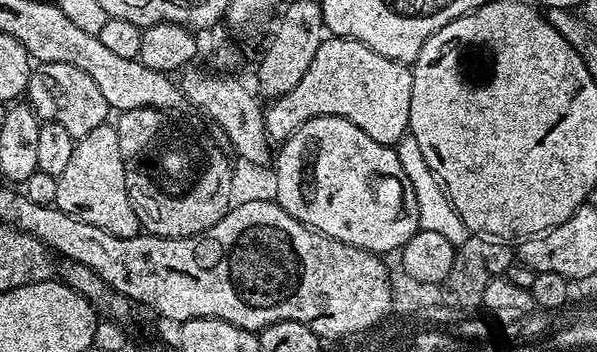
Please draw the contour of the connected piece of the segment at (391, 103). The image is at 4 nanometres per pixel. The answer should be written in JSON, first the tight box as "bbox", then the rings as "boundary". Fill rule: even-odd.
{"bbox":[263,35,413,147],"boundary":[[[331,35],[321,43],[321,47],[317,47],[317,55],[313,55],[309,71],[301,75],[301,83],[297,83],[293,91],[274,98],[266,106],[263,119],[267,136],[275,143],[286,141],[293,135],[293,131],[297,131],[297,127],[301,127],[301,123],[314,117],[344,117],[349,119],[349,123],[361,127],[369,139],[377,139],[377,143],[393,147],[402,137],[408,136],[409,99],[412,95],[413,79],[410,68],[404,62],[389,59],[360,41]]]}

